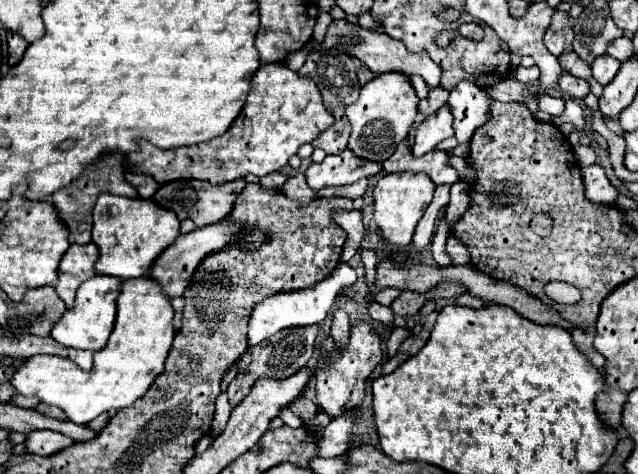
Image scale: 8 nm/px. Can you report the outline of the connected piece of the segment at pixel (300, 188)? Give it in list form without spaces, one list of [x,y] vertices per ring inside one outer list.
[[[294,175],[294,177],[290,177],[290,179],[284,183],[282,191],[284,191],[284,195],[286,195],[288,199],[298,201],[300,205],[306,205],[306,203],[310,203],[310,199],[316,197],[316,191],[312,191],[312,189],[308,187],[304,175]]]

